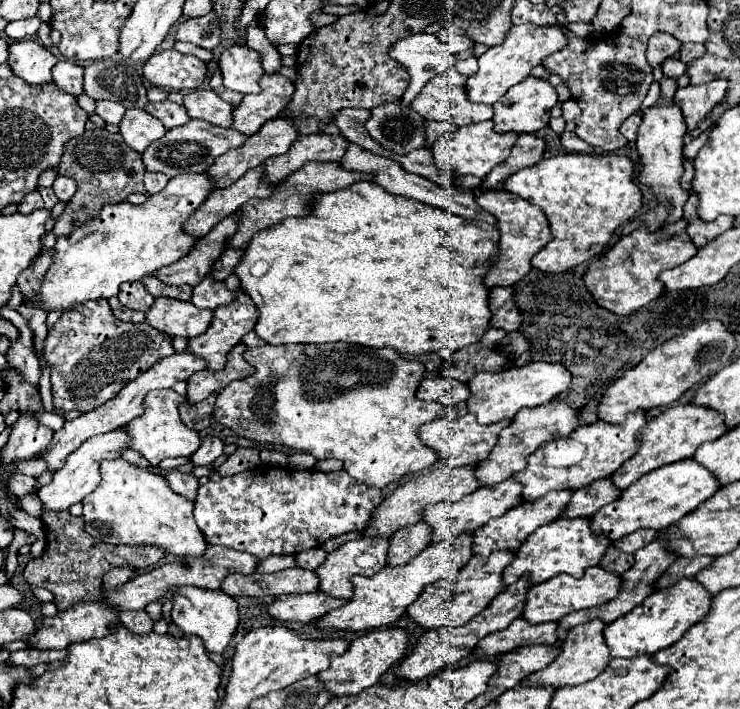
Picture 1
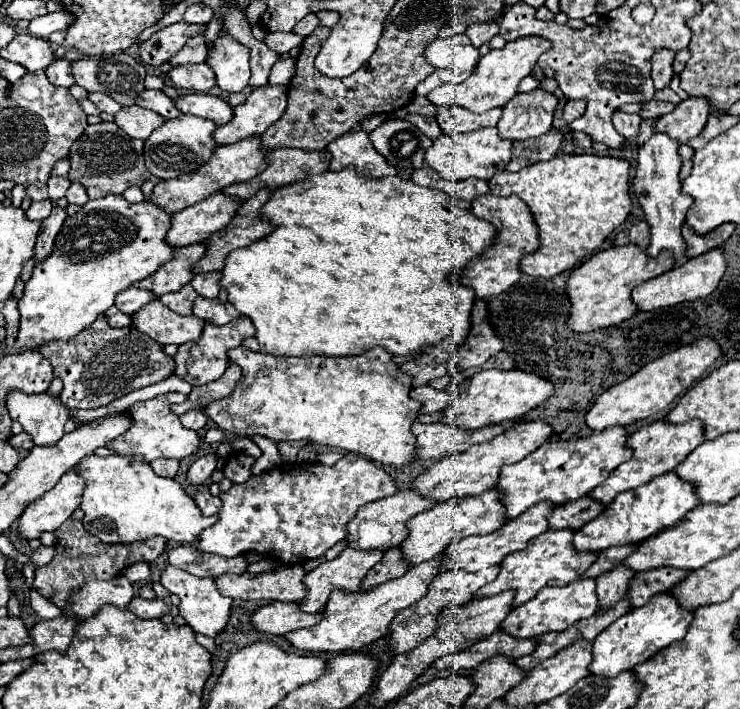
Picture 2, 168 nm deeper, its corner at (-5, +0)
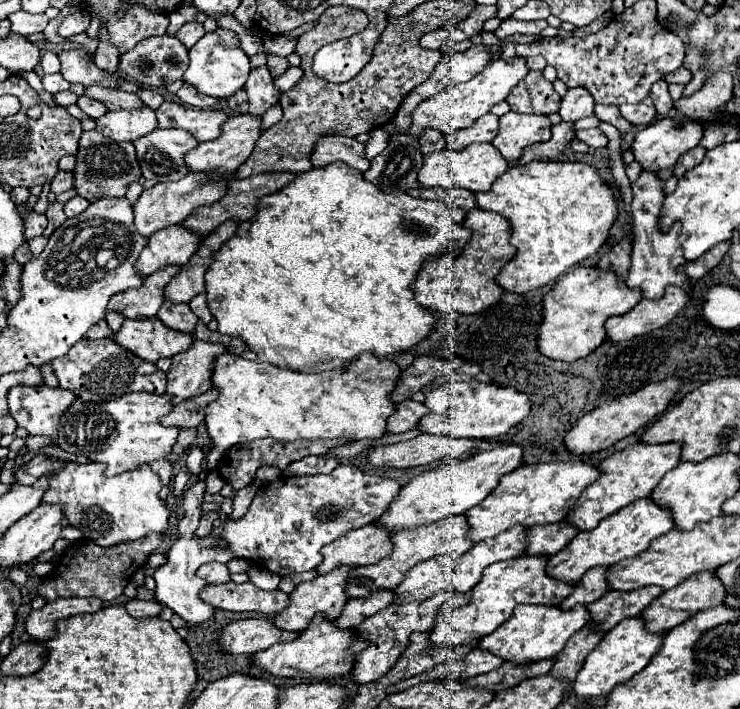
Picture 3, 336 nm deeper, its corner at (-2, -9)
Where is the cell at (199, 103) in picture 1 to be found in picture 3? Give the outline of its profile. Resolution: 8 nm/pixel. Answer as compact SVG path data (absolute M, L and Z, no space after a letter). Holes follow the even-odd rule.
M166 101L156 109L158 127L176 127L190 131L198 141L216 139L222 133L222 123L228 119L224 111L216 109L194 109L180 103Z

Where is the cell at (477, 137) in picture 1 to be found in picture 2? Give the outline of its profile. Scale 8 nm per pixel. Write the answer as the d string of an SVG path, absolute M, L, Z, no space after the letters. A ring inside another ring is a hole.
M481 128L459 136L441 134L433 142L433 146L425 152L425 164L431 166L435 172L439 172L445 180L467 180L467 178L489 180L495 172L505 170L509 160L511 160L511 142L499 138L497 128Z

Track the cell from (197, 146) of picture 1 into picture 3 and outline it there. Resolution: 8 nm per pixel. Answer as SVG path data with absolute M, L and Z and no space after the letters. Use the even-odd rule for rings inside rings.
M154 129L152 135L134 141L144 179L156 183L182 179L188 173L184 155L196 145L198 141L182 129Z

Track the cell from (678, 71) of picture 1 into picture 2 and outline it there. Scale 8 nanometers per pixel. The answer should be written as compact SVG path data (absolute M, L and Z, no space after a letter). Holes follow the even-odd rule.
M669 86L661 90L657 90L655 92L654 99L657 101L671 102L675 105L681 102L681 99L679 98L679 96L673 90L671 90Z

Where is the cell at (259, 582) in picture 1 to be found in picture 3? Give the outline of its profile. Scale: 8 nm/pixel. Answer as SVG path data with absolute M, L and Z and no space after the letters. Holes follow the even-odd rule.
M234 581L226 585L206 585L200 591L200 597L214 605L216 609L226 611L254 611L264 615L276 615L288 607L288 595L280 589L262 591L252 583L236 585Z

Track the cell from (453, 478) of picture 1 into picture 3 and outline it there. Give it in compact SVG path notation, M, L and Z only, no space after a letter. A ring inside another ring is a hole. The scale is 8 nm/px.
M368 523L366 527L348 531L346 535L342 535L342 539L322 547L324 559L322 565L316 567L316 571L322 575L342 565L372 565L388 557L390 551L390 531L380 523Z

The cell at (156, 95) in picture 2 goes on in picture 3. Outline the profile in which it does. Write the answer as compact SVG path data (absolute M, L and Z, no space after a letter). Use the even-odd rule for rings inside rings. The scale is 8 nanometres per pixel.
M98 85L86 87L84 95L104 103L110 111L116 111L116 109L140 109L142 103L144 103L136 93L126 93L122 89L112 91L112 89L104 89L104 87L98 87Z

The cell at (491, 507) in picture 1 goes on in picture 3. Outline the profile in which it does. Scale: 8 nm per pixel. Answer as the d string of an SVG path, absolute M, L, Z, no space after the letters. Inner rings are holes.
M454 515L454 517L446 517L436 521L434 525L422 525L416 529L406 529L406 531L396 531L392 535L392 543L394 543L394 551L390 557L374 563L374 565L366 565L366 567L356 567L350 571L350 579L346 585L346 595L350 599L354 597L364 597L368 593L372 593L374 589L394 589L398 587L398 583L402 583L404 575L420 561L426 561L430 557L436 555L462 555L466 553L470 547L474 547L474 541L468 539L470 533L470 525L466 515Z

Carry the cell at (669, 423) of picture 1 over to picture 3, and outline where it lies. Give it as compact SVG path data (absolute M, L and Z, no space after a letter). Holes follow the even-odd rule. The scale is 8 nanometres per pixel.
M638 441L636 445L630 445L618 453L612 453L600 463L600 471L602 471L600 479L582 491L582 495L578 497L576 505L572 507L566 519L576 527L580 527L582 531L594 529L600 523L600 519L616 513L618 509L630 505L636 499L648 497L654 491L654 487L660 483L660 479L670 469L678 467L678 463L682 463L680 453L682 453L682 443L676 443L676 441L662 443L662 445L650 445L650 443Z

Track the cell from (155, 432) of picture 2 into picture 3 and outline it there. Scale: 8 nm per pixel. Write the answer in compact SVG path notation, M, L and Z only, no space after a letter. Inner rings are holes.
M128 393L120 399L106 403L82 403L76 399L70 409L64 413L60 421L60 435L56 441L48 437L26 437L26 449L38 453L40 447L48 443L58 443L62 449L74 455L88 455L92 461L106 463L108 475L118 475L138 465L152 463L158 459L166 459L166 455L174 449L178 427L164 427L160 417L172 411L171 395L152 395L152 393Z

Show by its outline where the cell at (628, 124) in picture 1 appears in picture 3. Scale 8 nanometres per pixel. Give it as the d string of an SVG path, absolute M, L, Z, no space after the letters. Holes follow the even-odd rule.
M596 105L596 117L600 119L600 121L606 121L606 123L610 123L610 125L614 125L622 135L626 135L626 133L630 133L634 127L632 127L632 123L630 121L626 121L622 115L620 115L620 111L618 111L618 107L616 105Z

